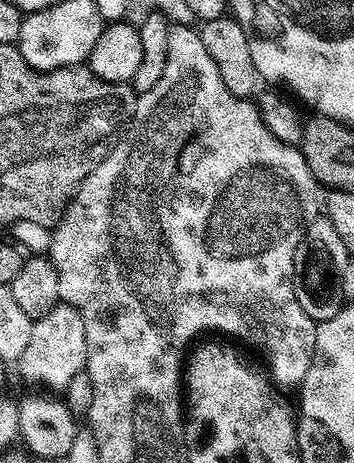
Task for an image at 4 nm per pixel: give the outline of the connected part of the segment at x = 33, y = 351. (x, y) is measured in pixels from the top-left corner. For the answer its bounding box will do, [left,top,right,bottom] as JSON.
[17,303,87,393]

